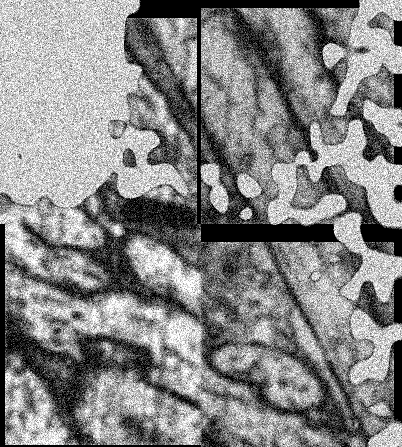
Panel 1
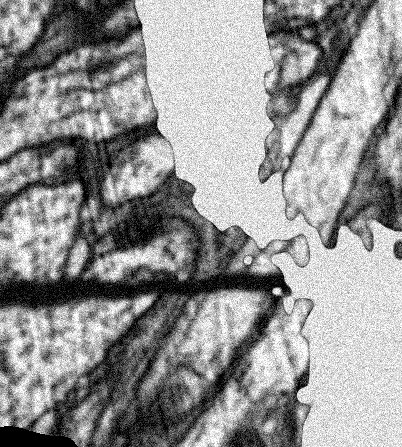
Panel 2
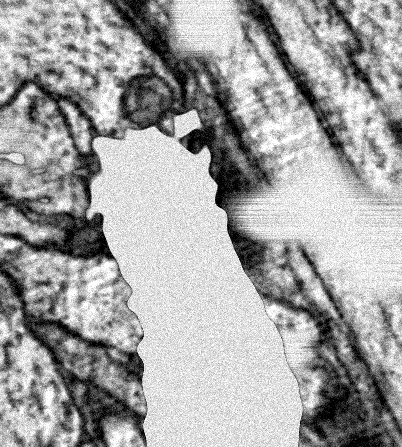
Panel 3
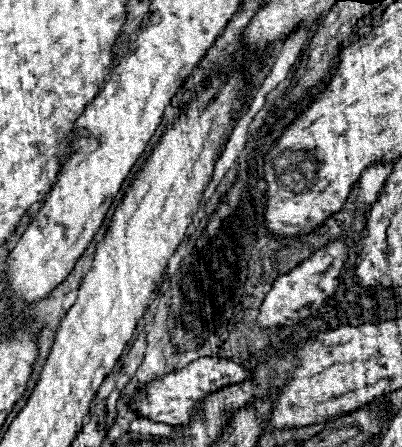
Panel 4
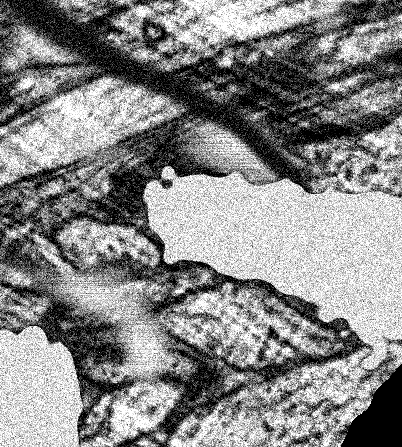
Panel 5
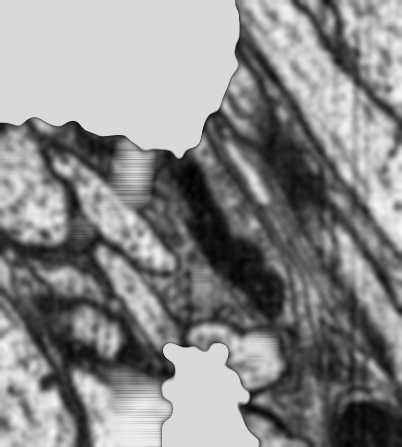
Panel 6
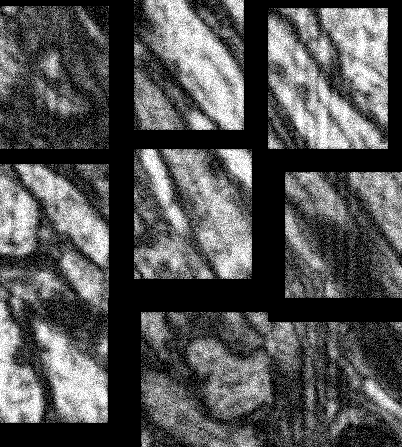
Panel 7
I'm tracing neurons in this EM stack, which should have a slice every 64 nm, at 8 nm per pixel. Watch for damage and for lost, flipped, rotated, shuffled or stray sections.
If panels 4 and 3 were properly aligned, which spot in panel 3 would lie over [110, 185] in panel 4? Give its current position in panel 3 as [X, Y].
[331, 114]

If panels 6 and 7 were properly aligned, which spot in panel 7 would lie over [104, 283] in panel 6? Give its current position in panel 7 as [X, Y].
[79, 297]

